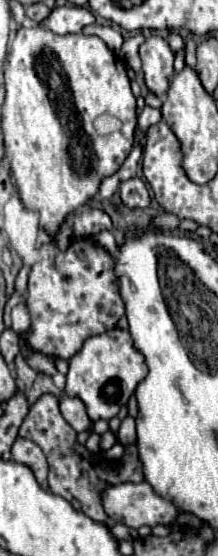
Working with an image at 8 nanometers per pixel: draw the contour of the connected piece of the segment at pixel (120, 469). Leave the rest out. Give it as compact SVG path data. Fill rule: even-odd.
M41 395L29 409L19 435L25 439L31 439L33 443L37 443L43 453L47 455L47 463L49 463L49 489L59 495L65 497L67 501L77 499L81 503L81 509L87 517L95 519L97 522L105 522L107 515L103 511L103 503L101 503L101 491L105 491L105 487L109 485L117 485L123 481L131 481L131 483L139 483L143 479L143 471L141 471L141 463L137 457L137 447L129 445L125 451L125 461L121 463L109 463L107 459L99 457L95 459L85 445L79 445L75 441L75 431L69 423L65 423L63 415L59 413L59 403L53 395Z

